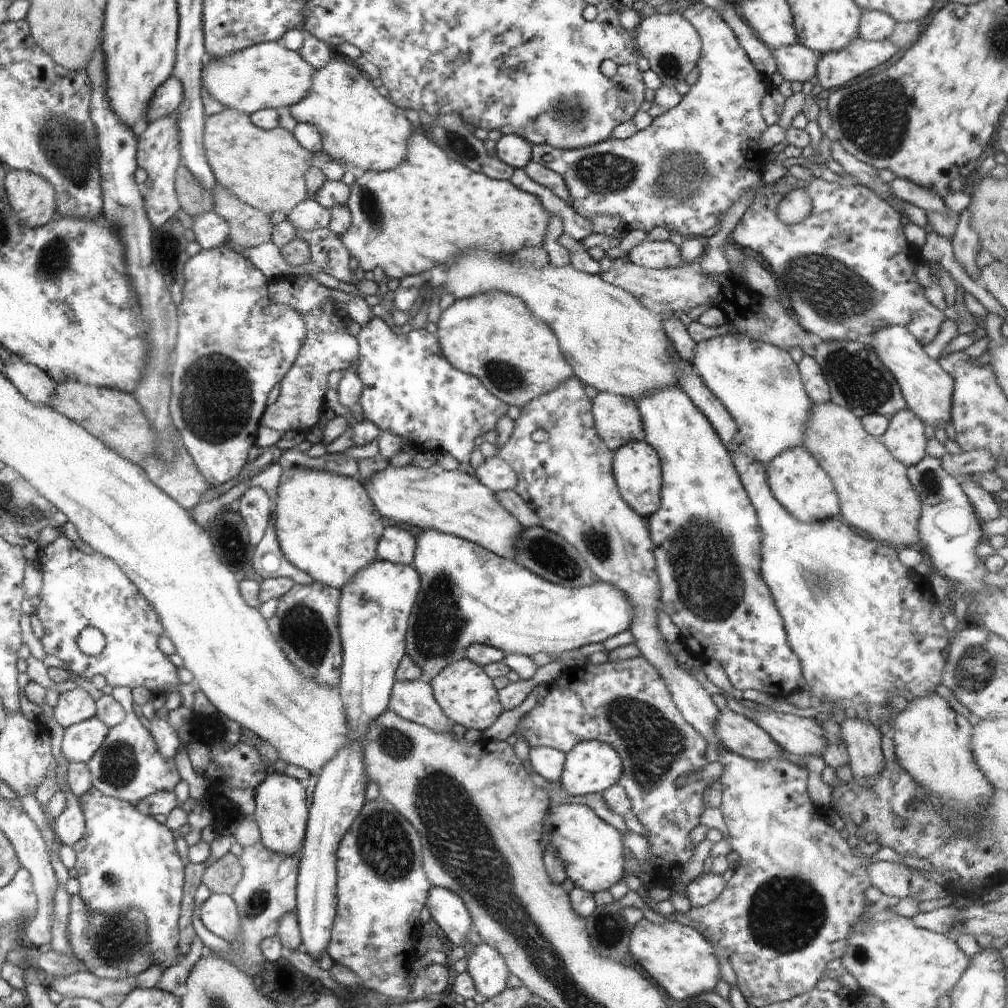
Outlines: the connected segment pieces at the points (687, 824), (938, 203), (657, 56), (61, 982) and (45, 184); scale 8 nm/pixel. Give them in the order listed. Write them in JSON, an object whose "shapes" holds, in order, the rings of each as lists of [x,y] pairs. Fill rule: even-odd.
{"shapes":[[[[643,656],[627,658],[616,663],[610,661],[589,663],[586,666],[564,670],[550,683],[543,702],[540,700],[536,703],[534,708],[518,721],[514,737],[517,737],[517,734],[526,738],[530,748],[550,746],[565,754],[568,754],[577,744],[591,740],[612,746],[623,764],[622,776],[618,784],[626,789],[626,794],[630,798],[630,810],[644,827],[646,833],[643,837],[648,840],[654,854],[652,862],[639,866],[640,870],[653,874],[656,885],[672,884],[674,876],[675,883],[686,878],[682,868],[684,864],[690,862],[695,848],[691,840],[689,841],[689,835],[696,825],[700,824],[700,816],[705,809],[702,796],[708,784],[702,778],[696,778],[696,772],[709,763],[706,759],[708,743],[700,732],[696,732],[684,720],[674,704],[672,695],[668,692],[664,678]],[[682,776],[688,778],[688,784],[678,786],[676,780]]],[[[895,178],[888,183],[890,191],[898,198],[907,201],[925,211],[947,212],[942,198],[928,188],[918,186],[904,178]]],[[[681,10],[670,14],[642,16],[633,35],[638,53],[648,60],[652,72],[656,72],[662,84],[668,88],[675,88],[676,84],[686,80],[686,76],[696,67],[702,52],[702,42],[696,28],[681,15]]],[[[82,970],[64,978],[53,978],[48,988],[58,992],[63,999],[80,996],[100,1003],[104,998],[130,994],[137,986],[137,977],[110,980],[97,978],[91,972]]],[[[26,170],[6,175],[6,196],[16,218],[28,228],[40,228],[62,217],[54,186],[46,178]]]]}

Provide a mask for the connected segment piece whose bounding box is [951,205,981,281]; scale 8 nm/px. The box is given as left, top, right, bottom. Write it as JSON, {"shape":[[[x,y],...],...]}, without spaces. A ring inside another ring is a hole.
{"shape":[[[970,206],[964,209],[958,218],[956,224],[956,232],[952,237],[951,244],[953,248],[954,258],[961,264],[966,274],[974,281],[979,281],[980,269],[976,266],[976,256],[980,252],[981,244],[976,230],[972,230],[970,226]]]}

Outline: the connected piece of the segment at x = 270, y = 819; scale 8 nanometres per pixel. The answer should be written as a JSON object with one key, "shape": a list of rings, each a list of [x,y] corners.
{"shape":[[[281,772],[268,774],[255,790],[254,804],[256,808],[253,820],[258,825],[261,843],[268,850],[282,856],[300,854],[309,817],[305,783]]]}

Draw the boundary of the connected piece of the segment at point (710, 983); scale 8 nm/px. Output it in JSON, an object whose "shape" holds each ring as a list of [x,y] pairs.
{"shape":[[[646,917],[642,918],[630,932],[628,953],[632,956],[634,965],[650,979],[654,978],[656,985],[678,1002],[714,992],[717,983],[722,980],[720,963],[712,944],[696,929],[673,920],[656,924]]]}

